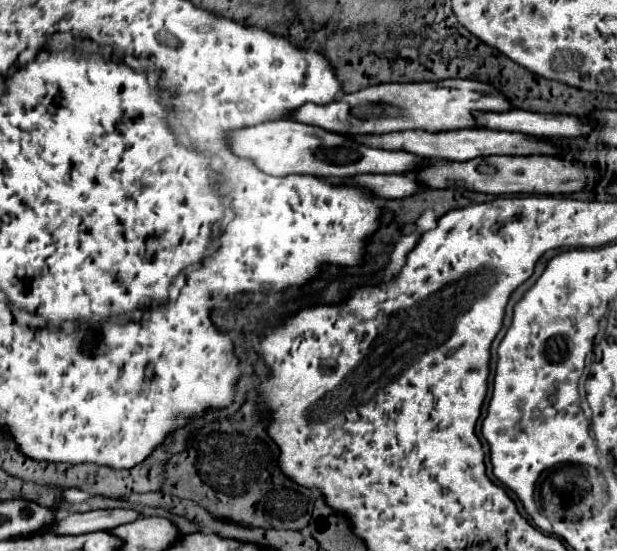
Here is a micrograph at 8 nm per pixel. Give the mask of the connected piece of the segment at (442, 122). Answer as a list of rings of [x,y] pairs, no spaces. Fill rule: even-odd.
[[[443,79],[435,83],[389,83],[367,87],[349,95],[341,95],[341,99],[329,105],[313,105],[307,103],[295,115],[293,121],[317,125],[327,131],[347,133],[347,135],[385,135],[395,131],[455,131],[461,127],[467,129],[483,129],[475,123],[473,111],[507,111],[513,107],[503,99],[503,93],[489,83],[481,83],[475,79]]]

